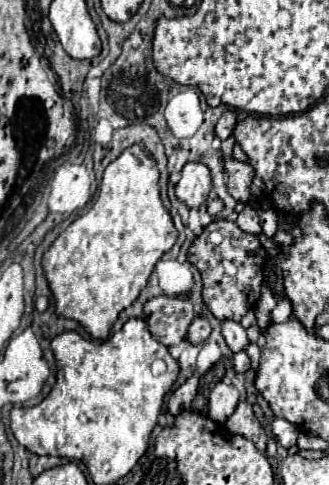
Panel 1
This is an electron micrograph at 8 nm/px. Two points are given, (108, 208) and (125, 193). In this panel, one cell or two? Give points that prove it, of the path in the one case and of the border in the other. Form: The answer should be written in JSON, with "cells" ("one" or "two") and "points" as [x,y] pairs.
{"cells":"one","points":[[116,201]]}

